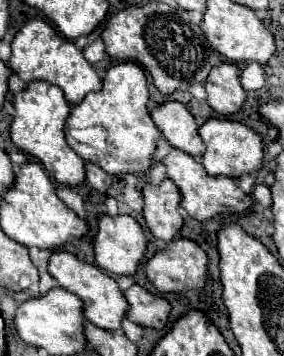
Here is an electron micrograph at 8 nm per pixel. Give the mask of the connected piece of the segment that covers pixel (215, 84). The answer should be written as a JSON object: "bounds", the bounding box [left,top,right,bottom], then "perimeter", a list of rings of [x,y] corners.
{"bounds":[205,62,245,114],"perimeter":[[[223,62],[211,68],[205,82],[207,104],[219,114],[233,114],[245,100],[245,90],[239,84],[239,68],[231,62]]]}

